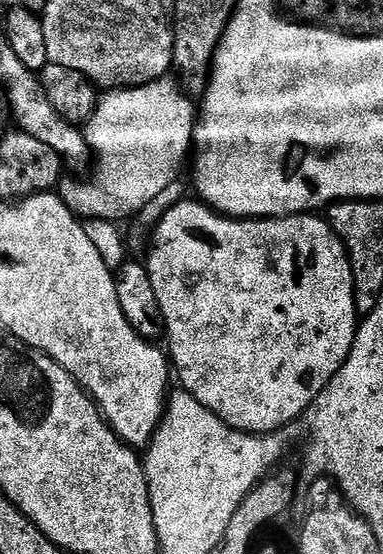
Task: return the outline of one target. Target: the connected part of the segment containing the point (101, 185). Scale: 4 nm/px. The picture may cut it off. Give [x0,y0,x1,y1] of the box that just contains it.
[59,76,195,220]

